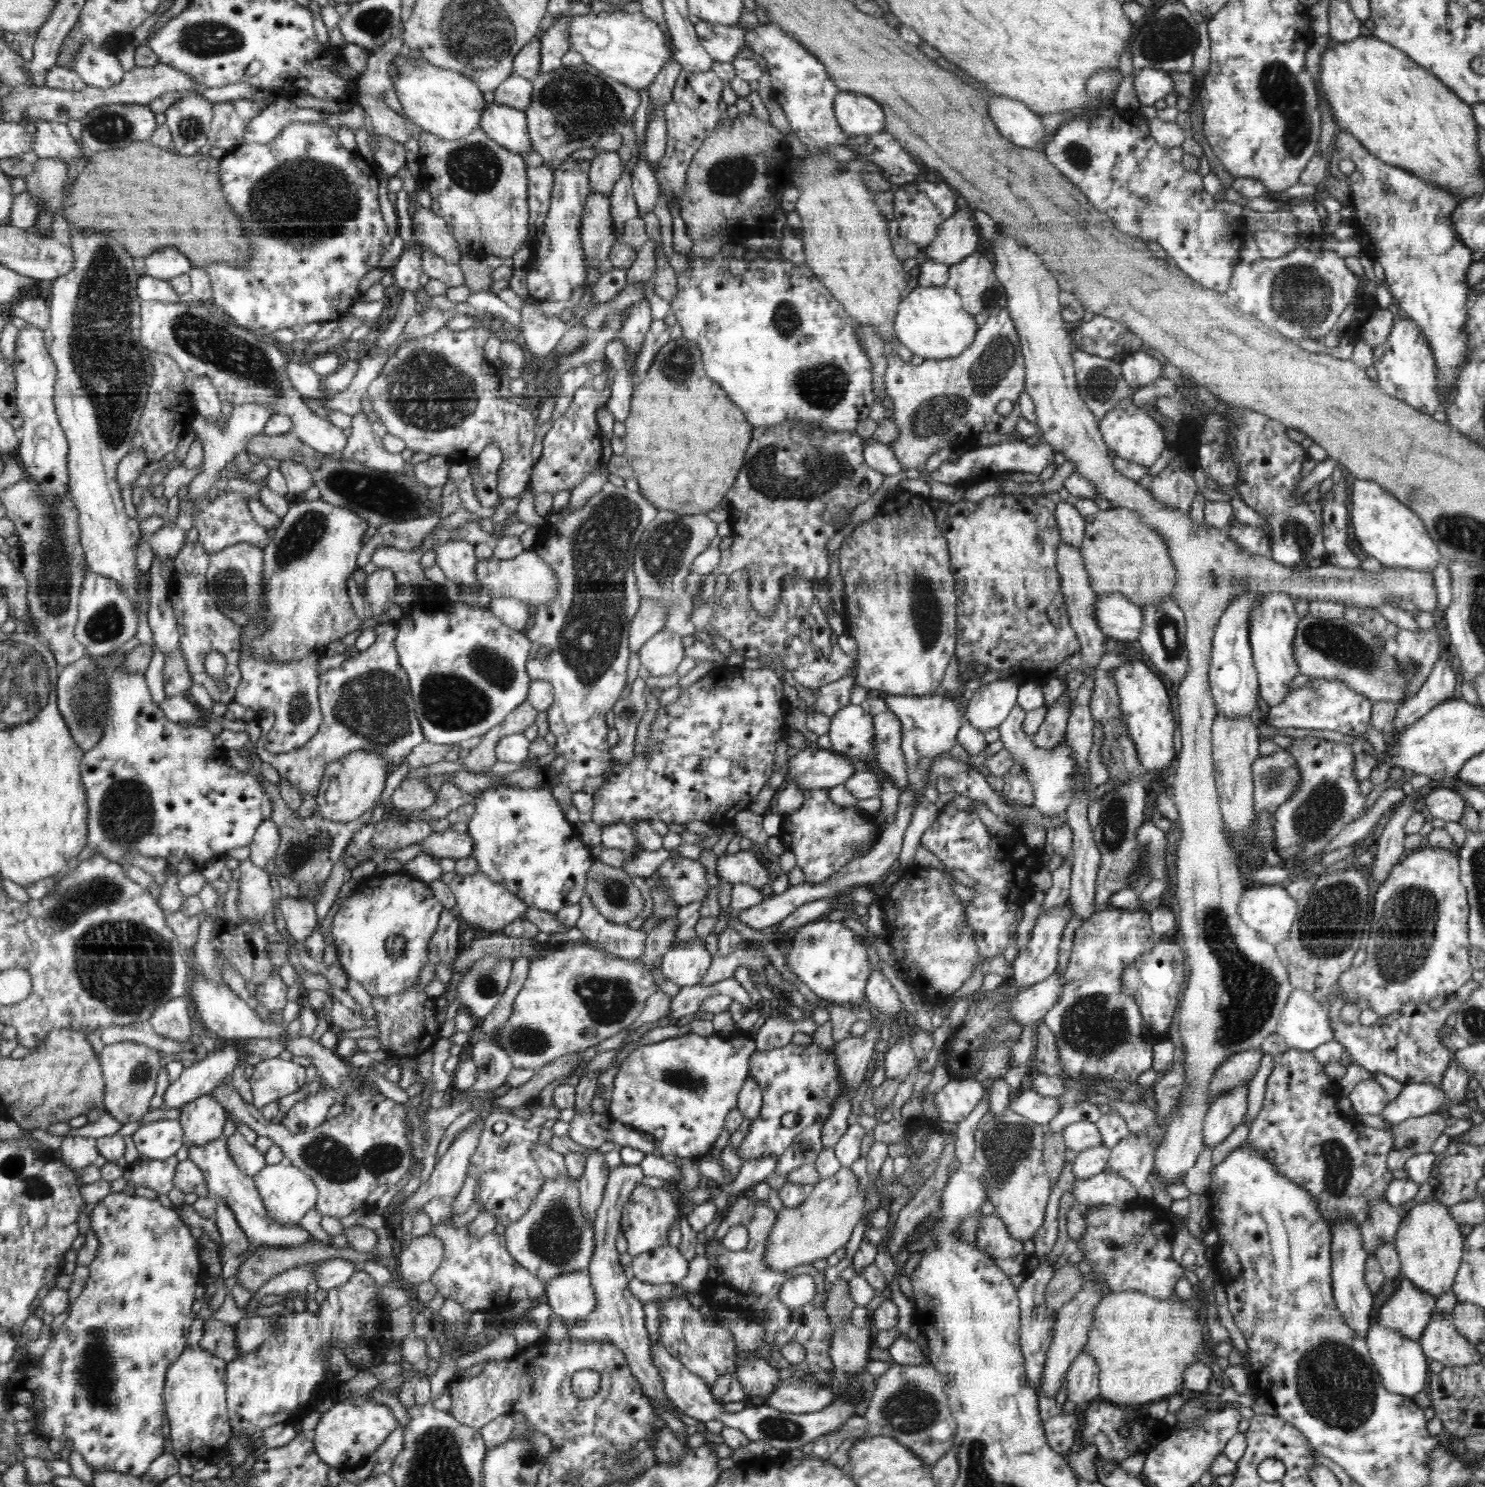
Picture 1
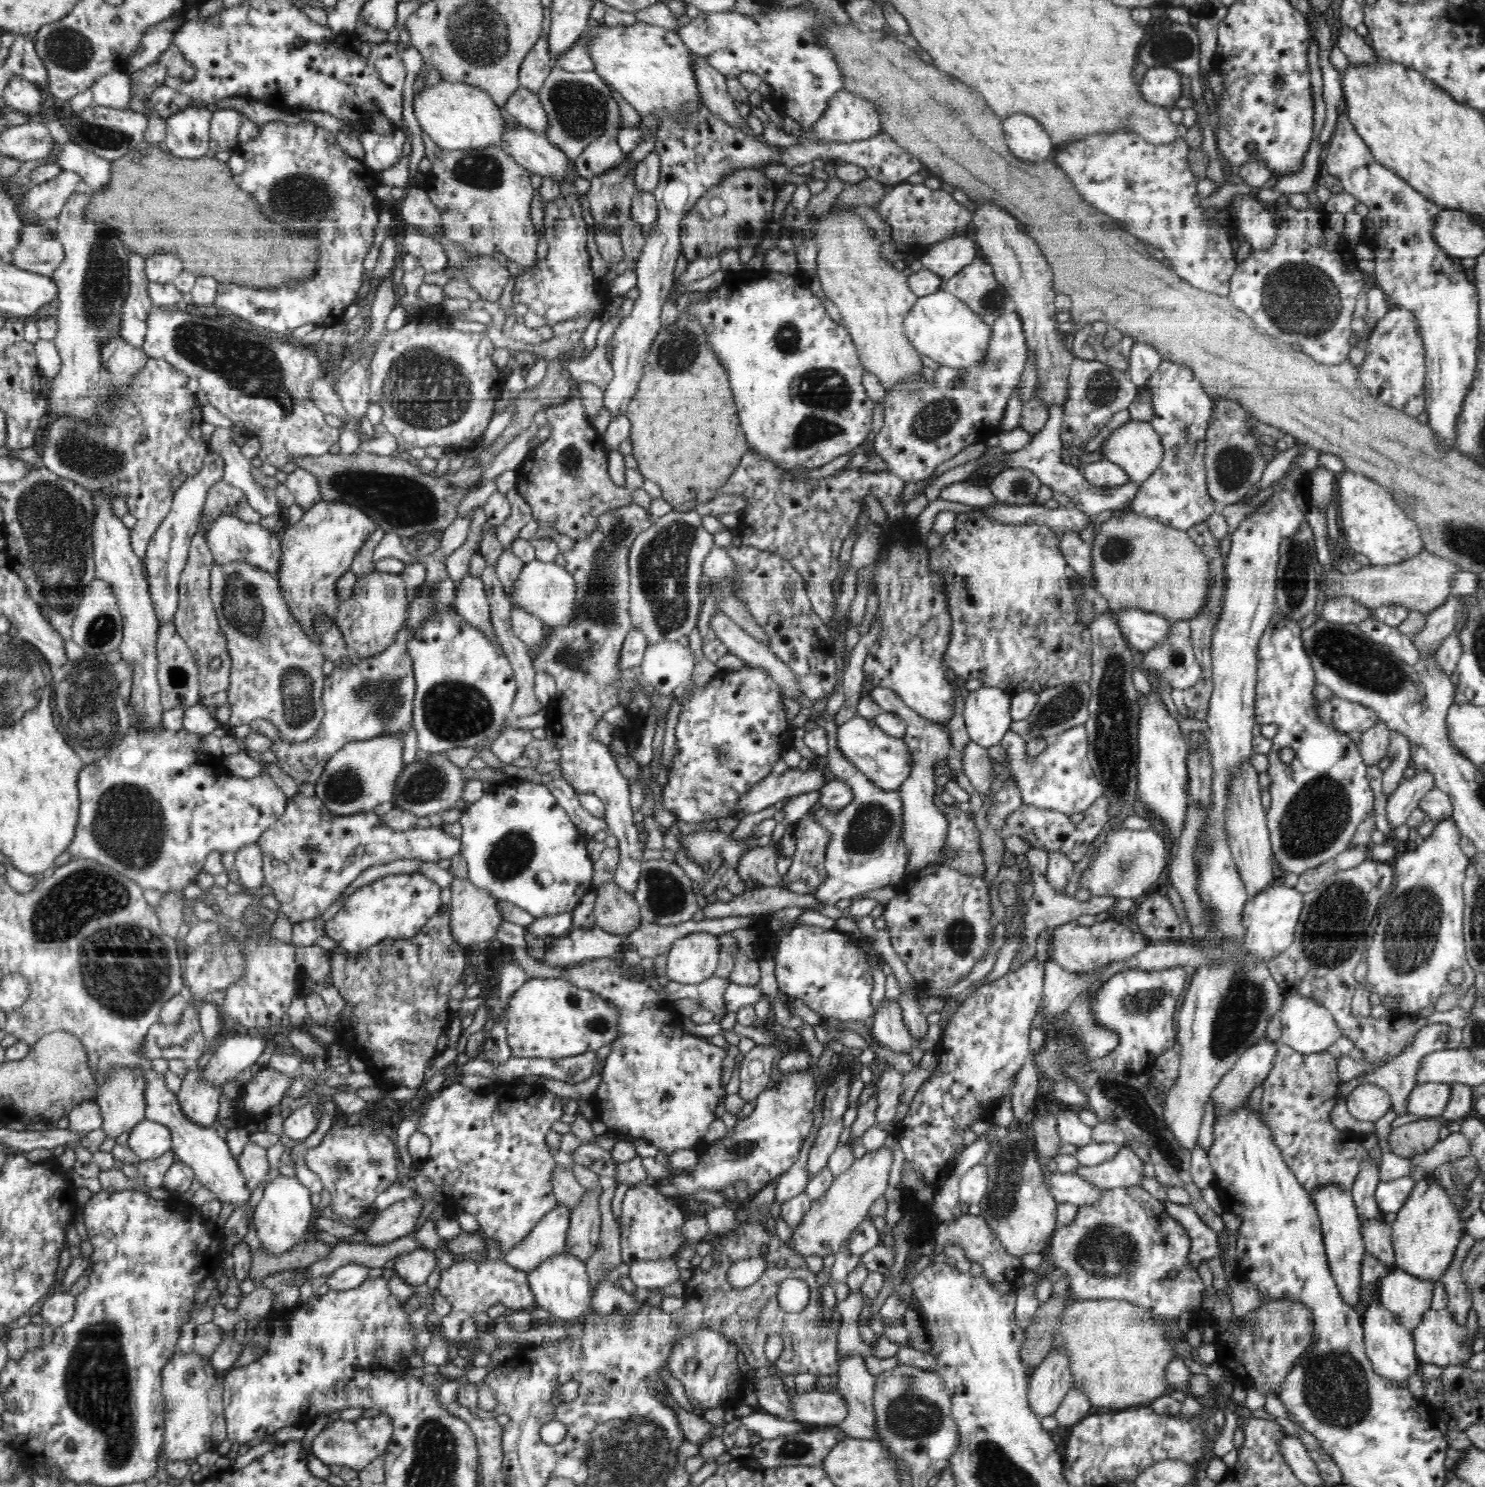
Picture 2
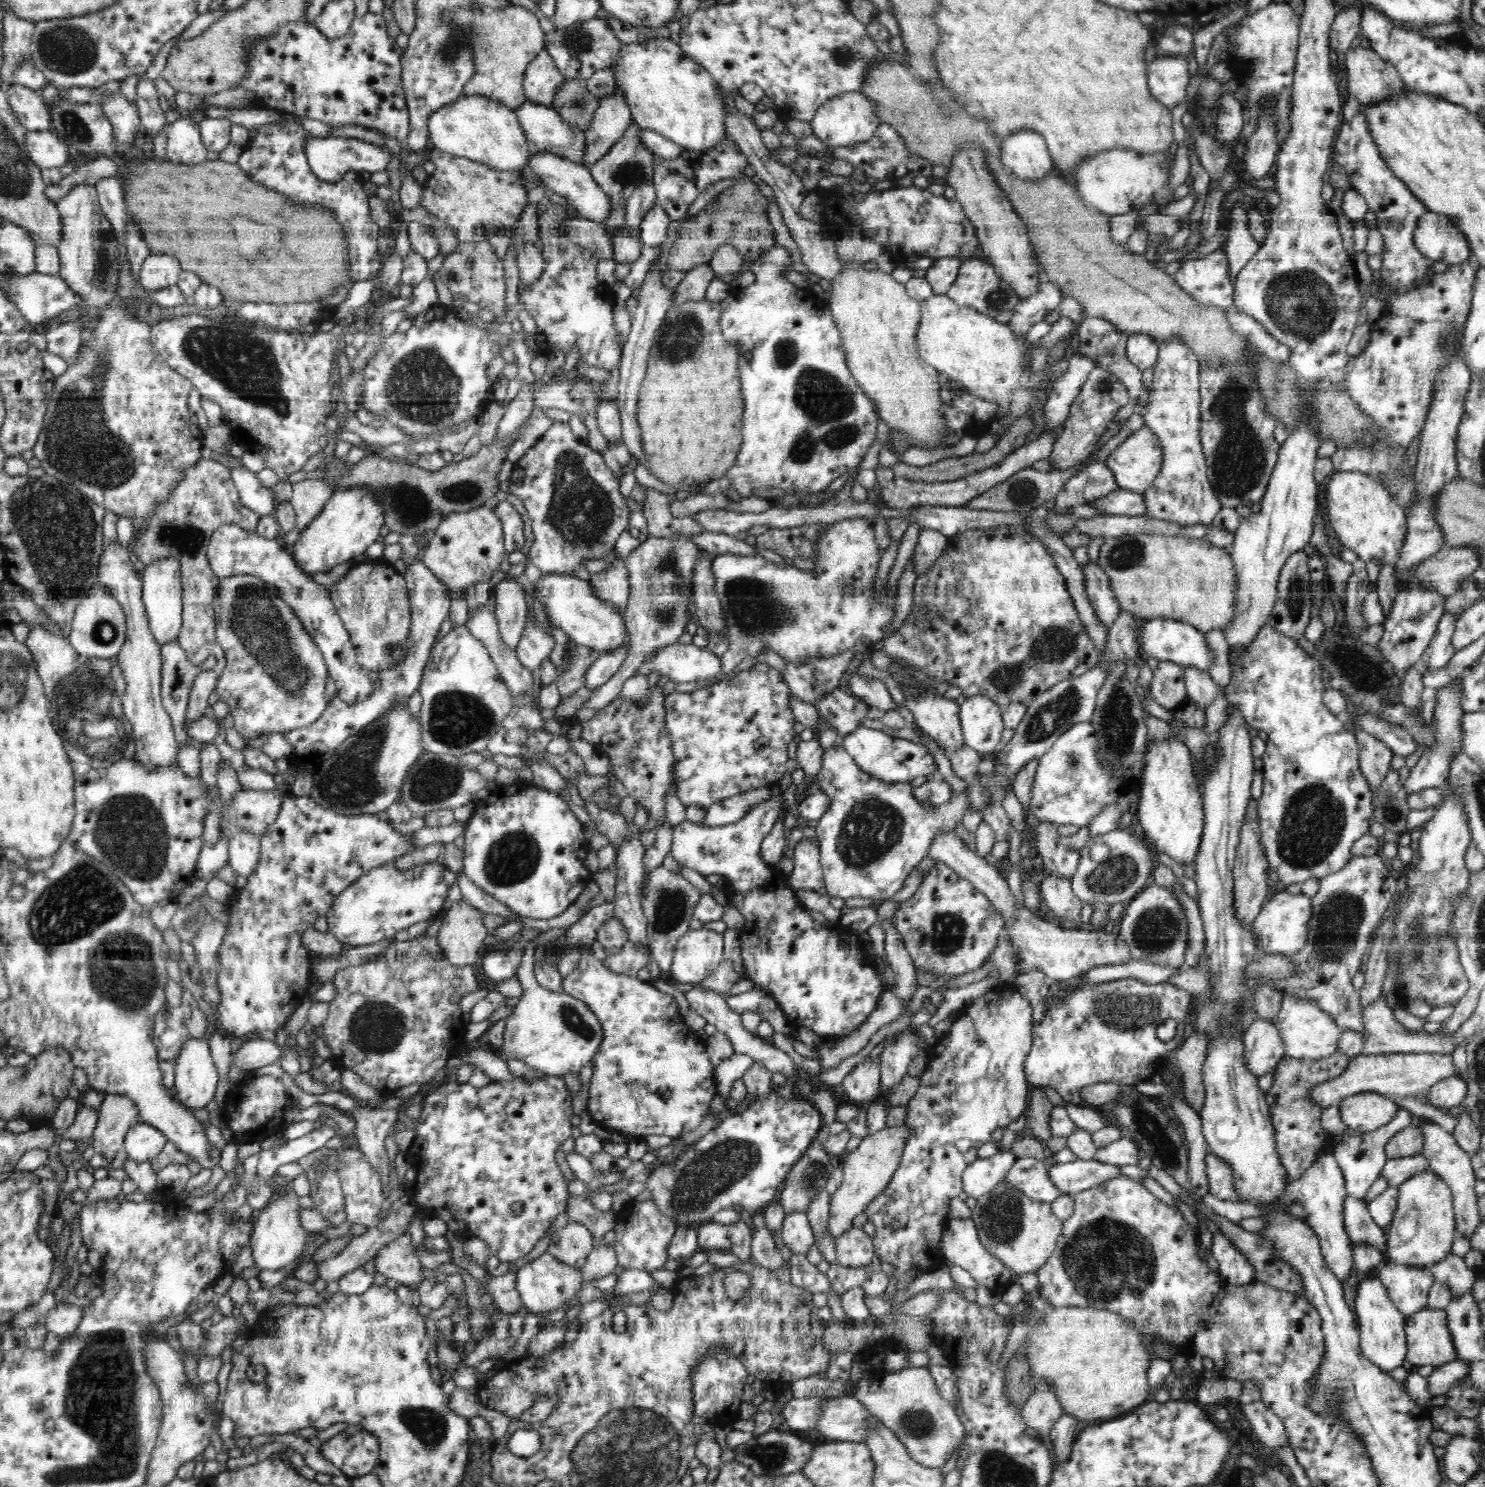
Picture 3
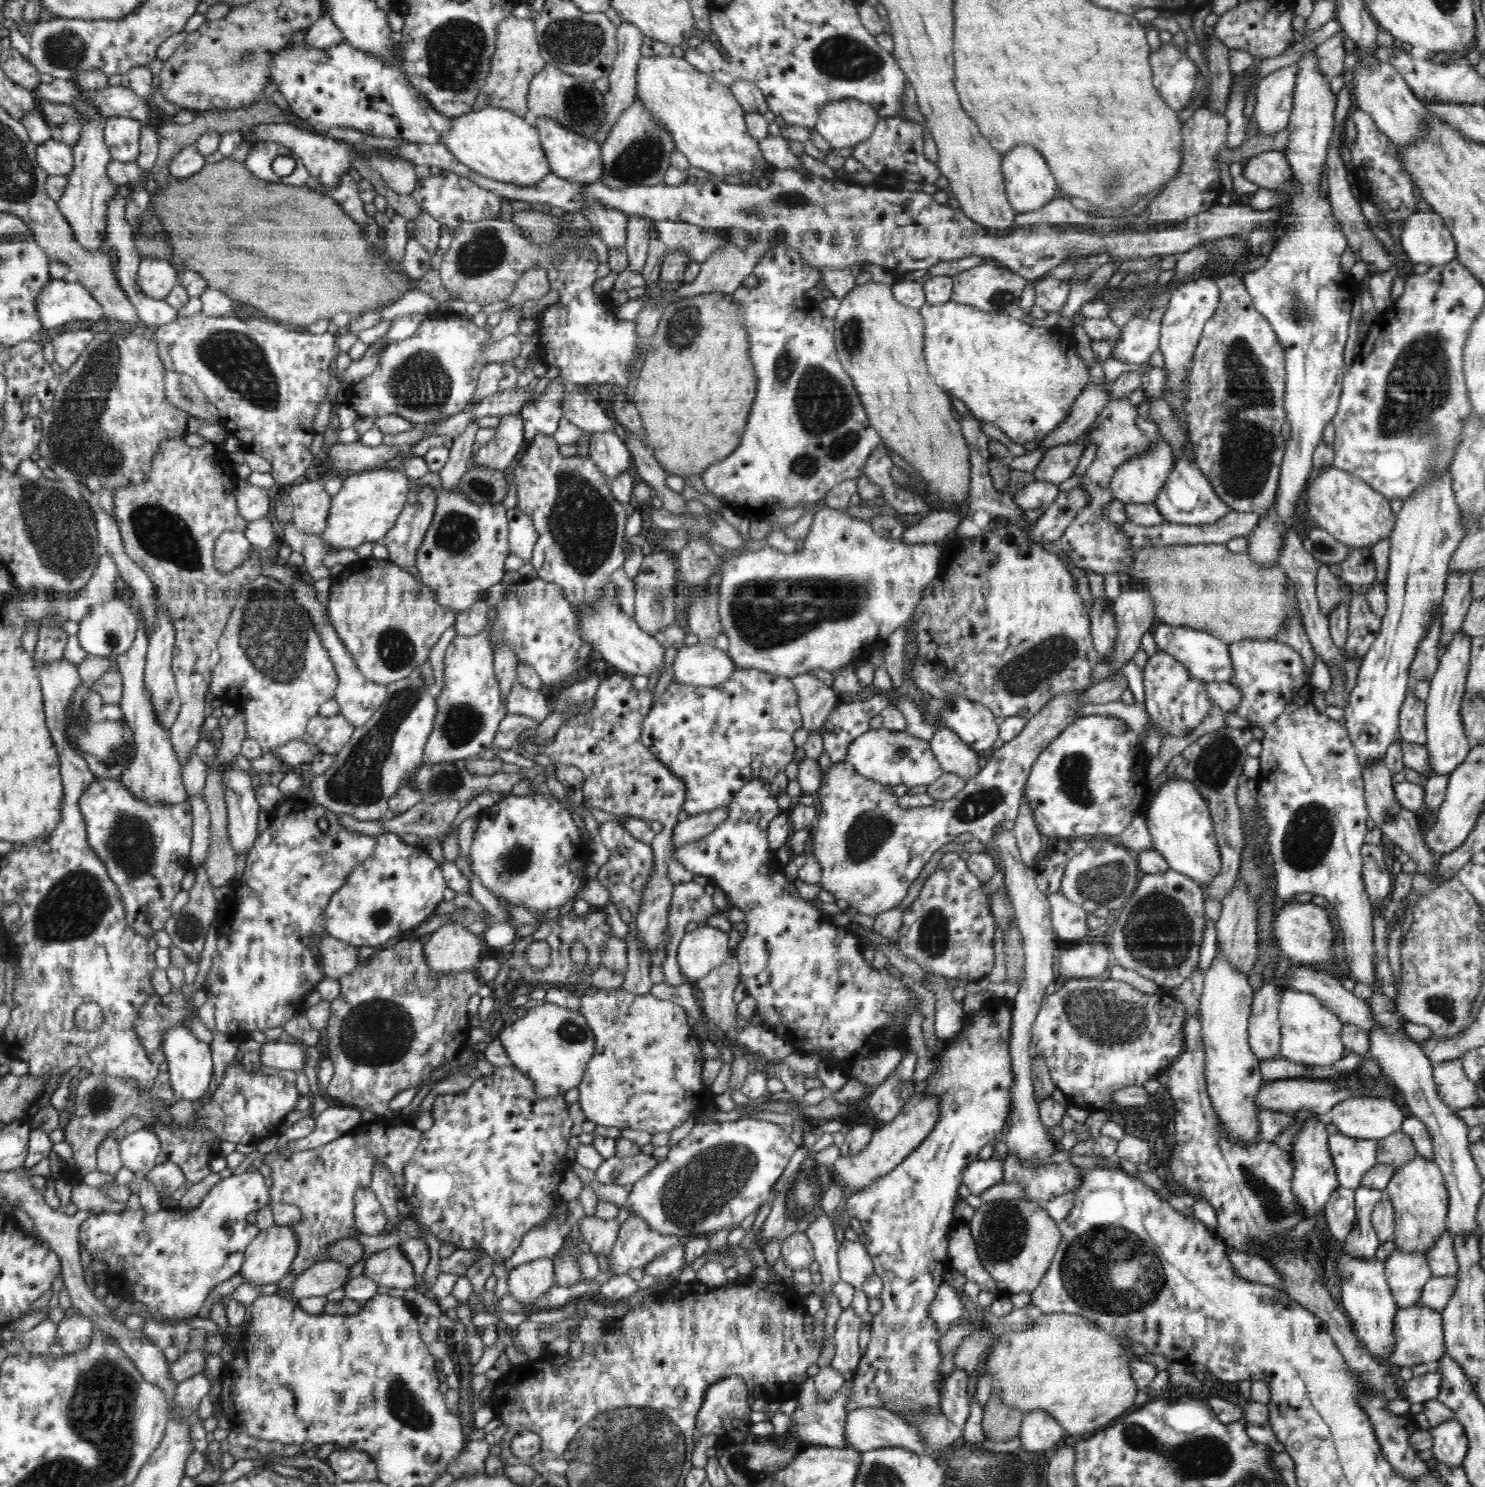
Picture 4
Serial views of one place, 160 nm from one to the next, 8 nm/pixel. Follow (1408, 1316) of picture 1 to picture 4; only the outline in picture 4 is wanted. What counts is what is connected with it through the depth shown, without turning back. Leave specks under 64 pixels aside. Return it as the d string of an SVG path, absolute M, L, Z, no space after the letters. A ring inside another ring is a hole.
M1398 1249L1385 1260L1384 1274L1400 1308L1418 1305L1424 1284L1433 1276L1425 1254L1404 1253Z

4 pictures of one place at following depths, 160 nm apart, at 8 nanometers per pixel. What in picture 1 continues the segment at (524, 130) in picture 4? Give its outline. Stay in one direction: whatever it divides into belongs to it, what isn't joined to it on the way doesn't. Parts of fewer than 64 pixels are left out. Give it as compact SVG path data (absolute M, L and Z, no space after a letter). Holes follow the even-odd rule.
M425 60L414 65L394 65L396 74L390 76L392 86L405 114L424 131L444 140L458 140L480 127L480 118L487 102L473 80L454 70L438 68Z

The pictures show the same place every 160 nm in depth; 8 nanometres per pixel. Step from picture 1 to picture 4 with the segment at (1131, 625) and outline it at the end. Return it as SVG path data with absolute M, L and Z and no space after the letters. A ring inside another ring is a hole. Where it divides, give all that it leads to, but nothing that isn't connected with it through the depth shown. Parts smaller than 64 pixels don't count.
M1157 623L1152 633L1157 648L1186 665L1186 669L1195 679L1206 683L1230 683L1232 681L1234 665L1230 659L1230 651L1228 651L1228 645L1218 637L1206 631L1166 623Z

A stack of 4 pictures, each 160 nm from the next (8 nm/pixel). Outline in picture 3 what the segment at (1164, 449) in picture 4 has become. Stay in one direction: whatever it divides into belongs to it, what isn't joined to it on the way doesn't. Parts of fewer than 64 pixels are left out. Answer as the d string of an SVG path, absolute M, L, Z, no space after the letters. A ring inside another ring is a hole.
M1145 424L1136 432L1130 434L1105 460L1108 469L1114 473L1117 488L1143 495L1154 484L1154 480L1161 472L1164 458L1162 450L1158 437Z

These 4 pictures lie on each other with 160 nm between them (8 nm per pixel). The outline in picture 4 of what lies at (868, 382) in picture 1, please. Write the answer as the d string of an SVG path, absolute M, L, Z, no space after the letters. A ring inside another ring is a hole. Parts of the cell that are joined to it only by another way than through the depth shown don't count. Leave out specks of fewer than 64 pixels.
M779 245L771 250L758 262L755 267L754 276L758 279L759 283L753 288L748 288L745 285L740 285L733 293L733 297L736 303L743 306L742 319L744 319L745 332L749 333L750 336L750 359L754 363L754 370L756 370L756 376L758 376L758 390L756 390L756 400L754 400L754 406L752 406L752 412L748 416L748 424L742 440L739 441L739 445L724 459L716 463L712 463L709 468L706 468L702 472L702 482L708 490L710 496L718 498L724 507L739 512L746 516L746 518L766 518L770 516L772 512L776 510L788 510L788 508L798 508L822 500L829 492L840 482L849 479L858 479L863 475L864 465L866 459L870 456L870 453L874 450L874 447L882 444L881 436L878 431L870 424L868 415L864 410L863 404L861 403L859 394L855 389L851 376L845 371L845 368L841 365L839 358L837 357L837 349L835 348L835 320L834 318L826 317L820 314L819 310L814 312L808 312L808 310L802 310L800 308L800 302L804 300L804 294L812 288L816 288L816 284L820 282L821 272L808 267L808 264L802 261L800 253L794 251L793 248L784 247Z

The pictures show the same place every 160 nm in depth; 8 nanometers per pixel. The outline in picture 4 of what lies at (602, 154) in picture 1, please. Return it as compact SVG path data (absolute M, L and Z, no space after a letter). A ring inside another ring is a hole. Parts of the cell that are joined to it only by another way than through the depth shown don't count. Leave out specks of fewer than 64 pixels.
M622 22L617 26L617 56L610 70L609 81L610 88L604 97L604 122L600 126L600 130L594 134L594 140L602 144L606 138L610 129L615 125L615 122L619 119L619 116L626 110L629 104L635 101L636 96L636 74L638 70L638 64L640 64L640 58L643 54L640 48L642 48L642 42L644 42L644 35L642 31L630 22Z

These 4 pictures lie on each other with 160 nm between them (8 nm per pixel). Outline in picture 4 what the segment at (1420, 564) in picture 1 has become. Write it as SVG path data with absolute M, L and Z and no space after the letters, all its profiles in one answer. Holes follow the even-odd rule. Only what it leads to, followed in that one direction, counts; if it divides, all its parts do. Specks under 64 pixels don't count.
M1330 467L1314 478L1308 486L1306 502L1313 524L1329 532L1348 547L1372 547L1379 540L1390 536L1397 517L1390 509L1390 500L1376 492L1358 476Z

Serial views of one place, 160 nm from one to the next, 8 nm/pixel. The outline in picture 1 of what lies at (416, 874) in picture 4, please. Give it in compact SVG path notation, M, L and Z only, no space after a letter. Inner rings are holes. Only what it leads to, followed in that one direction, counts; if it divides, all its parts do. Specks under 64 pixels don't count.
M406 873L383 874L366 878L366 881L359 884L353 894L342 903L333 917L331 936L337 946L339 963L345 972L359 982L372 997L390 996L402 992L414 984L424 963L428 960L430 937L438 926L443 908L444 906L436 899L429 883L418 879L412 880ZM393 934L404 936L406 940L404 952L396 960L388 956L384 944Z

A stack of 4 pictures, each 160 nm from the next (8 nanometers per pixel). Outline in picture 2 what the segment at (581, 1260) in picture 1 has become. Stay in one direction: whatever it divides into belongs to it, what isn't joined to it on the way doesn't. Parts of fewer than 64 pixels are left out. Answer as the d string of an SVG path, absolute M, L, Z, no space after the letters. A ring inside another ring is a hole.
M559 1203L553 1212L548 1212L536 1224L534 1231L524 1241L505 1253L504 1261L518 1270L528 1272L551 1256L564 1255L571 1212Z

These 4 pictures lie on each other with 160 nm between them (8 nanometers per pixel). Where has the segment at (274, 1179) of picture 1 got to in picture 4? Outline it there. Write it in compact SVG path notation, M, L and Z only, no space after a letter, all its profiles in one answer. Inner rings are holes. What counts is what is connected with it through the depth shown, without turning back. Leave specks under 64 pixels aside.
M288 1225L260 1232L246 1247L239 1274L244 1283L263 1287L279 1282L290 1271L297 1251L296 1237Z

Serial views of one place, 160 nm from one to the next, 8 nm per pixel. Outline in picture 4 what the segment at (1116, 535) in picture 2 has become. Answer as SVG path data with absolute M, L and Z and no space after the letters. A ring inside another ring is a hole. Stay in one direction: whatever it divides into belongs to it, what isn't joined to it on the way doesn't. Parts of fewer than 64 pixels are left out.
M1195 544L1195 545L1169 545L1169 546L1146 546L1146 548L1137 548L1137 546L1130 546L1134 549L1132 554L1132 570L1128 574L1123 575L1122 581L1138 581L1138 583L1146 583L1152 601L1154 601L1154 618L1157 623L1166 623L1174 626L1184 626L1186 628L1193 628L1194 630L1202 630L1209 632L1212 636L1218 637L1227 645L1232 642L1238 642L1242 638L1255 638L1256 640L1276 640L1278 632L1284 630L1284 620L1290 616L1300 616L1299 622L1303 622L1302 616L1298 610L1298 599L1294 596L1294 592L1290 586L1290 579L1286 576L1283 568L1278 565L1260 565L1250 558L1246 553L1232 552L1224 544Z

